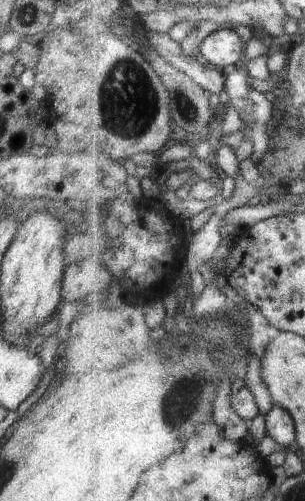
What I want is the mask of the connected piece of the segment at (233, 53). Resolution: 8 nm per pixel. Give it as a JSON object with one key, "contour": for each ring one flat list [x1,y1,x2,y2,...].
{"contour":[[218,26,204,41,202,51,204,60,228,71,244,64,246,43,236,31]]}

